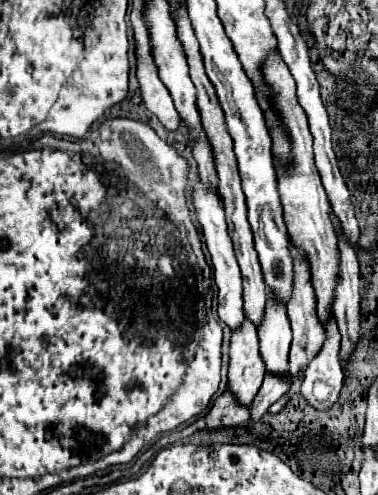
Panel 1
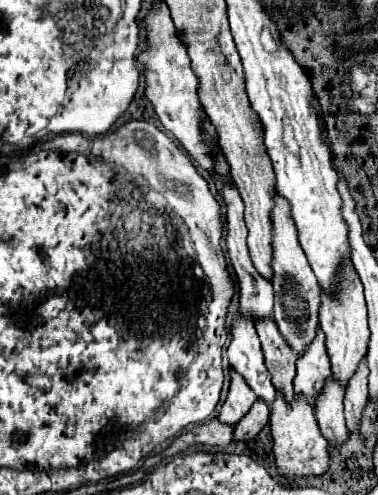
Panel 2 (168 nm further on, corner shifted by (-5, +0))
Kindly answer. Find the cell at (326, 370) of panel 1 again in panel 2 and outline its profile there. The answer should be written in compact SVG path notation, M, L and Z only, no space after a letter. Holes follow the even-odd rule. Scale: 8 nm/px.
M329 376L323 386L323 394L319 394L313 406L321 434L331 444L341 444L347 440L347 428L343 418L343 394L343 384L335 382L335 378Z

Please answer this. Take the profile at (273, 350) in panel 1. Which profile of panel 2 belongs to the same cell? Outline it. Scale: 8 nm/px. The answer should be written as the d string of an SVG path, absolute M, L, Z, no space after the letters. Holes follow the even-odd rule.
M283 394L275 396L275 402L271 404L271 434L275 440L273 452L275 452L275 464L279 472L287 478L299 478L299 476L321 476L329 468L329 452L327 452L327 440L319 432L319 426L313 416L313 406L303 398L303 394L293 394L291 402L283 402Z

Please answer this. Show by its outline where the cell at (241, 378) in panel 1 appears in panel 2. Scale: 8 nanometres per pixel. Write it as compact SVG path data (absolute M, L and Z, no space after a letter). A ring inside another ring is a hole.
M231 370L231 388L227 394L227 400L219 412L219 420L225 424L237 424L253 406L255 394L251 394L251 388L247 386L245 378L239 378L235 370Z

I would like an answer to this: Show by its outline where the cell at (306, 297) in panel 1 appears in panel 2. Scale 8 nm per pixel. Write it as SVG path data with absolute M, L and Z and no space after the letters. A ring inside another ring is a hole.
M317 330L315 340L303 354L297 356L297 376L295 376L295 392L305 394L309 404L315 402L315 396L321 392L325 378L331 374L331 364L327 362L327 348L323 330Z

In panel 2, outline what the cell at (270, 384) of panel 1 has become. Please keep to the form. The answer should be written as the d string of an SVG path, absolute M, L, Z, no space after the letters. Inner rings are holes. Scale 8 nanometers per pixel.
M255 402L253 408L237 422L235 426L235 440L249 440L255 438L261 428L269 422L269 406L267 402Z

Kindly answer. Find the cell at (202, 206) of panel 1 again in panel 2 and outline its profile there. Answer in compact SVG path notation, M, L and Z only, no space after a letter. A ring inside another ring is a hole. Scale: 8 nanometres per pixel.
M237 310L237 316L229 332L233 336L227 348L229 364L247 380L247 384L255 390L259 398L271 404L275 400L271 374L267 374L267 366L263 362L263 352L261 352L259 336L255 334L255 326L251 326L247 318L243 318L243 310Z

